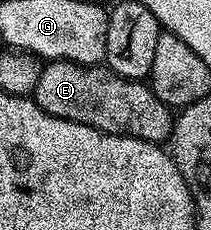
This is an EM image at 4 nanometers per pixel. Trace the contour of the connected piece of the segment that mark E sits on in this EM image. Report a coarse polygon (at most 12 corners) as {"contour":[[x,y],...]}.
{"contour":[[51,60],[32,98],[50,116],[162,142],[171,109],[109,66]]}

